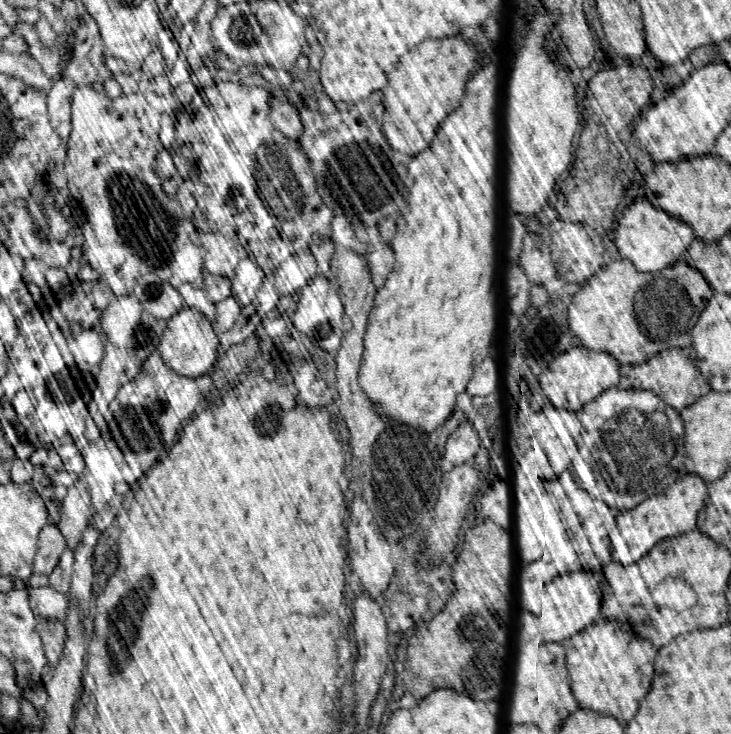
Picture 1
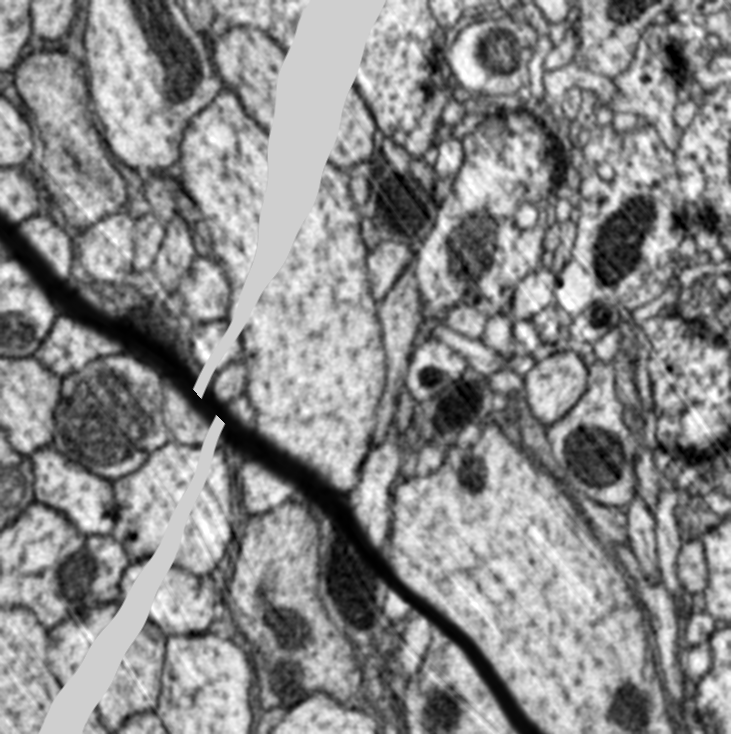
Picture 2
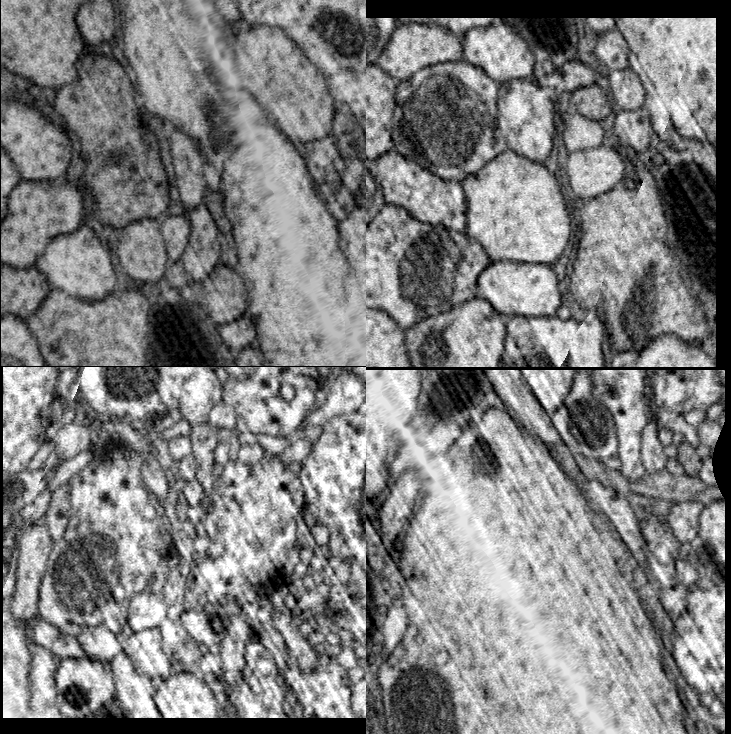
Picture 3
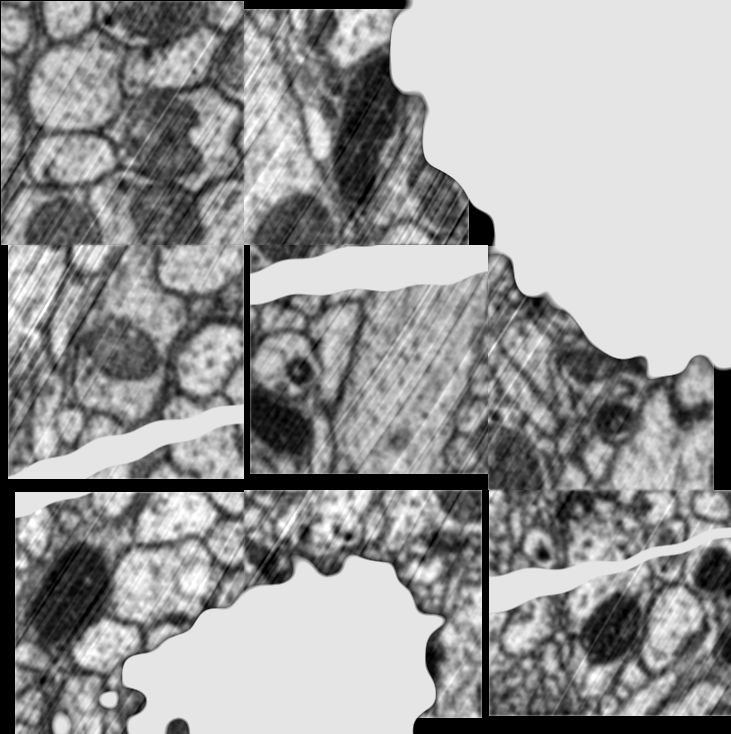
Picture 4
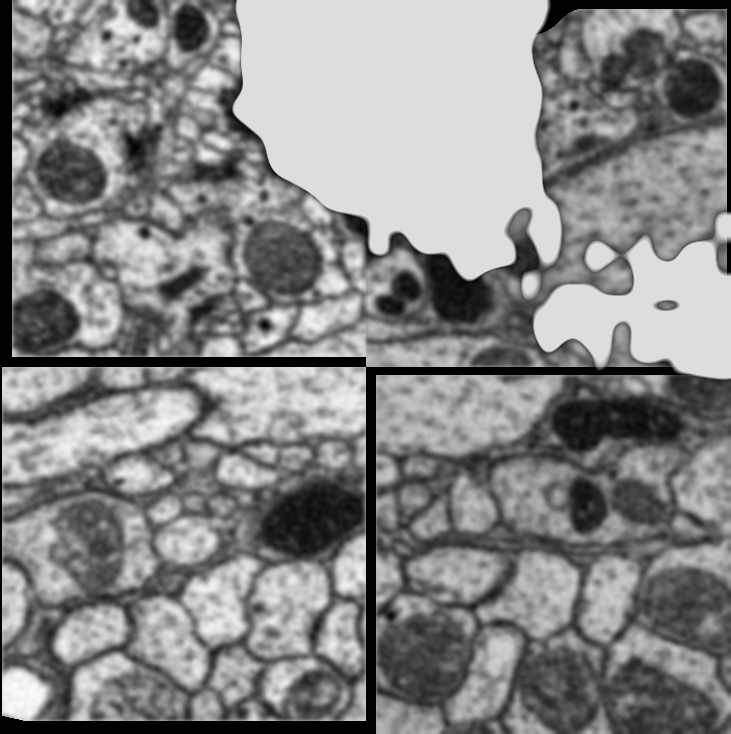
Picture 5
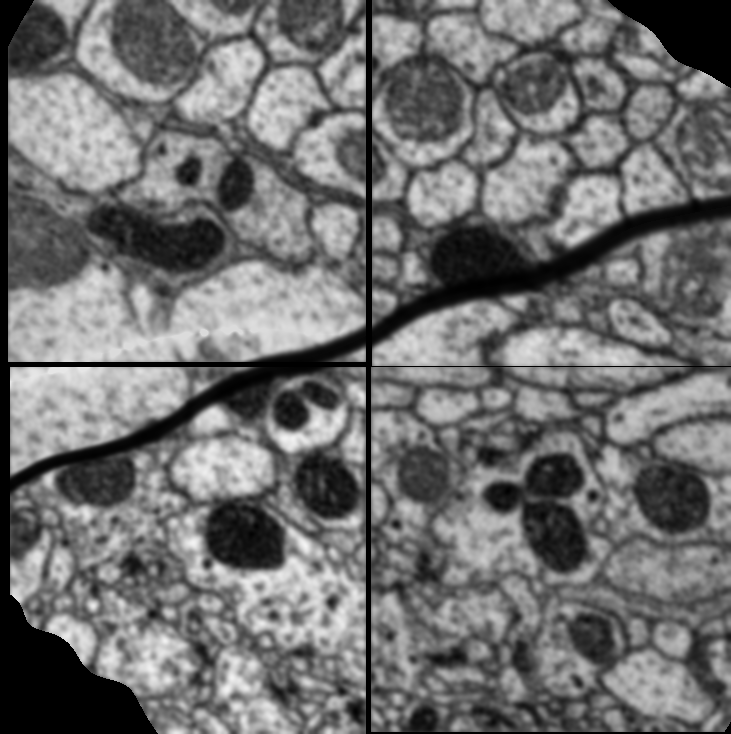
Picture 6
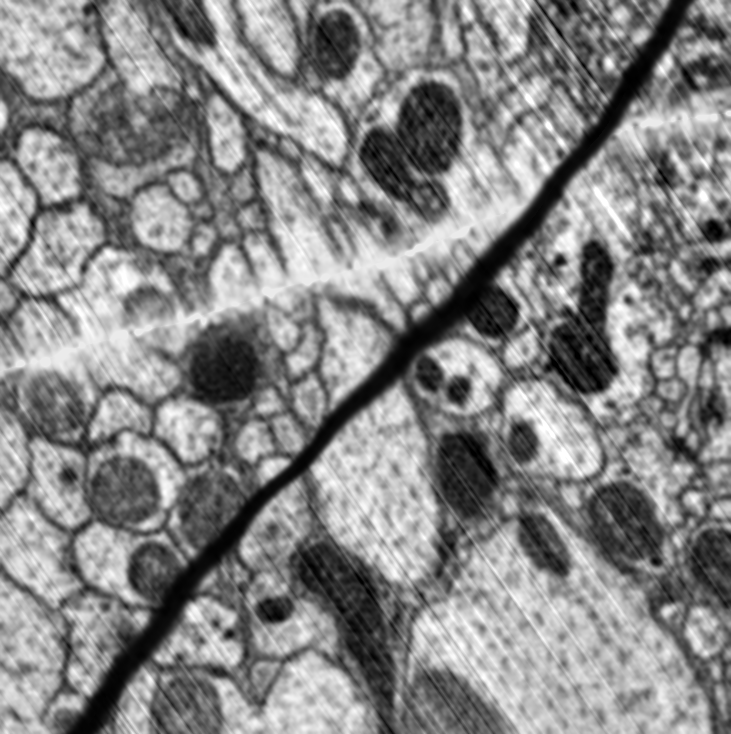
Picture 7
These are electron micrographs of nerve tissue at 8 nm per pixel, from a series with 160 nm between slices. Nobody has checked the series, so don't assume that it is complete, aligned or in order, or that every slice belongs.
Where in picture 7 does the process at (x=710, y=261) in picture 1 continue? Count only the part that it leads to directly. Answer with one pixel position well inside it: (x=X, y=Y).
(x=42, y=329)

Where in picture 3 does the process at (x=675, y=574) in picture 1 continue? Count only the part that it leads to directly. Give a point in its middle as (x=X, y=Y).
(x=414, y=270)

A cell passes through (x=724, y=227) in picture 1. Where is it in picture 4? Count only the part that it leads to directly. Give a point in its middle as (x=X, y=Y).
(x=208, y=447)

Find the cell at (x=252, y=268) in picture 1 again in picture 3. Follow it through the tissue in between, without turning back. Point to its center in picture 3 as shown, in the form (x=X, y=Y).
(x=136, y=694)

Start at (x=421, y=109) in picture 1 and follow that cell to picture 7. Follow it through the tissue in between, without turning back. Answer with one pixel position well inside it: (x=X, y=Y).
(x=269, y=27)

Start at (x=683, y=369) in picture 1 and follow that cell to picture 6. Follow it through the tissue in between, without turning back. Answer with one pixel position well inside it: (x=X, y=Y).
(x=495, y=132)

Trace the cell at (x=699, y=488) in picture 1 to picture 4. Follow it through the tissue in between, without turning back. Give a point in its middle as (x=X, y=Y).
(x=184, y=63)

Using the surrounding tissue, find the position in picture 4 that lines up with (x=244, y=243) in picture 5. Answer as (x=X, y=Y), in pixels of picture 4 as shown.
(x=495, y=434)

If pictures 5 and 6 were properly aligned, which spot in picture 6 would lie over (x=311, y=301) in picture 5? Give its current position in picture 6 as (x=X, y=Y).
(x=414, y=423)

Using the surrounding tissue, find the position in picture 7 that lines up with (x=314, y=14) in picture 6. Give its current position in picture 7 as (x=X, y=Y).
(x=122, y=621)

